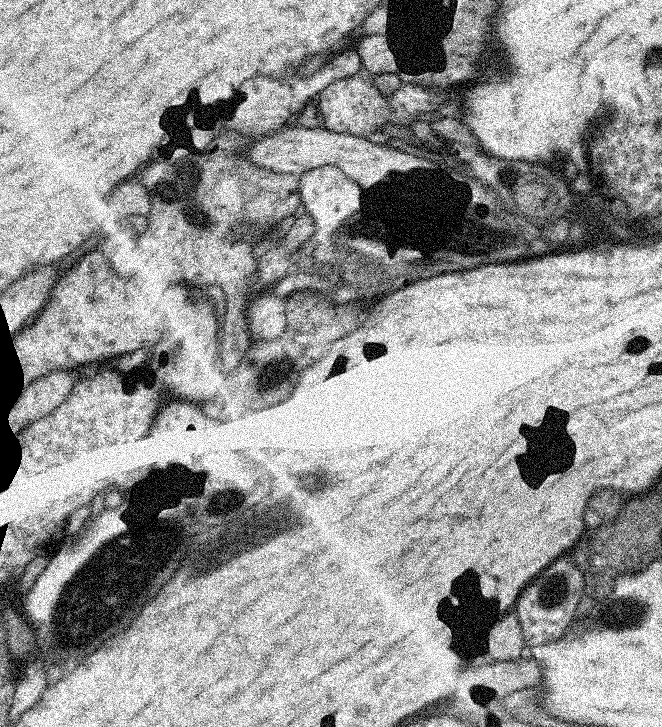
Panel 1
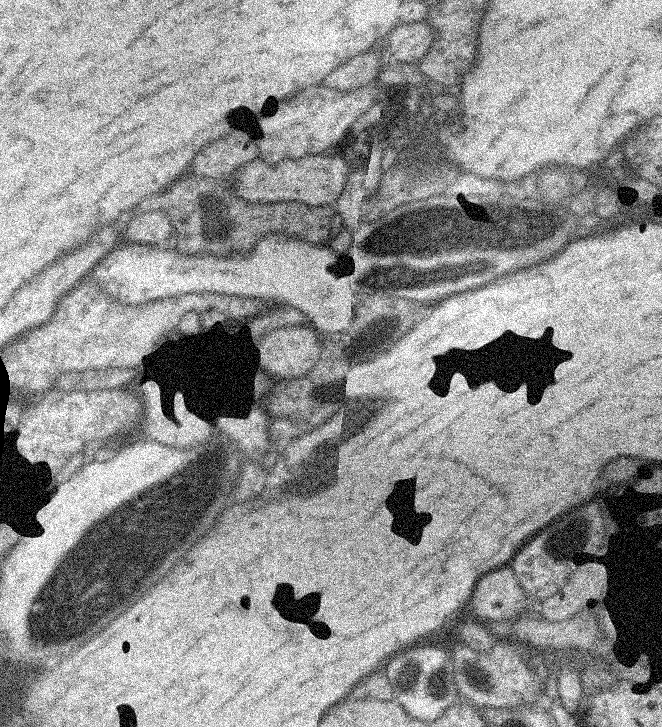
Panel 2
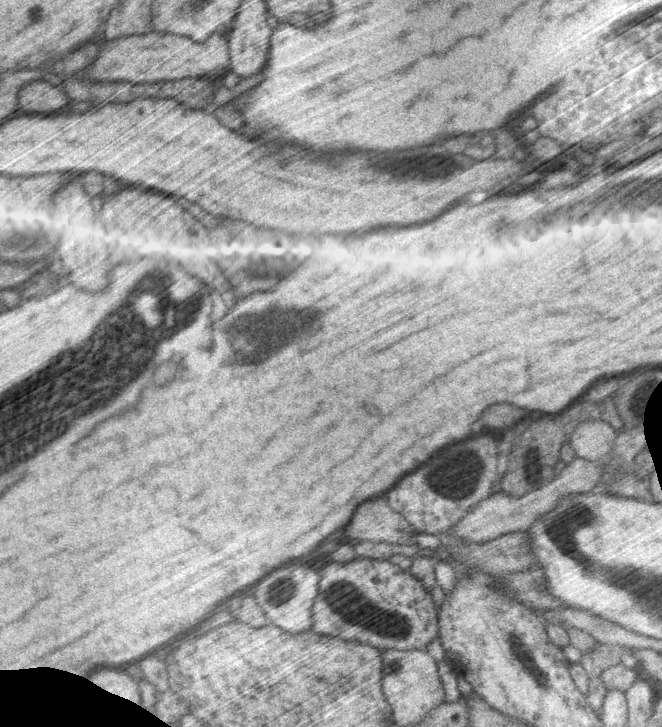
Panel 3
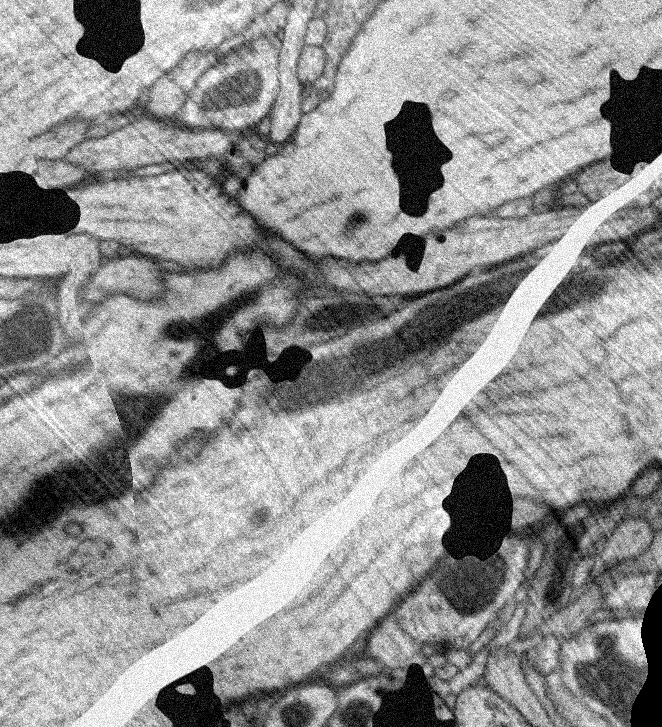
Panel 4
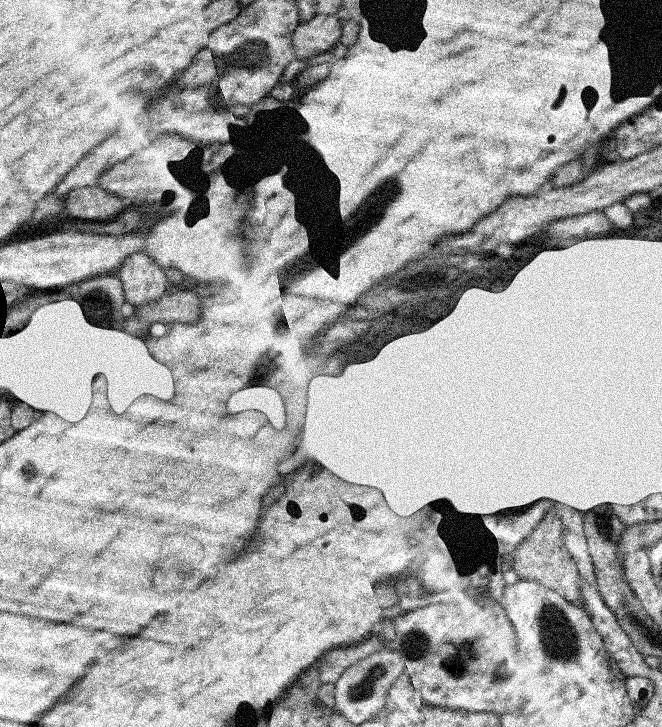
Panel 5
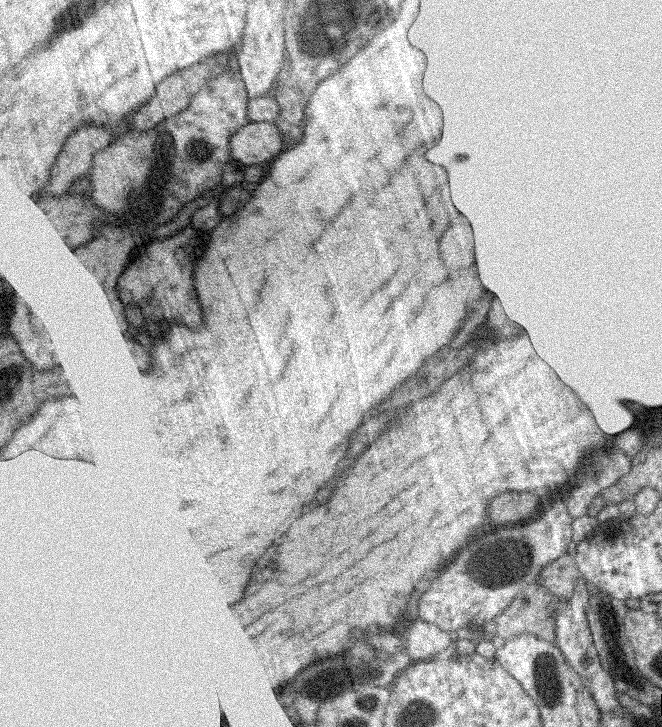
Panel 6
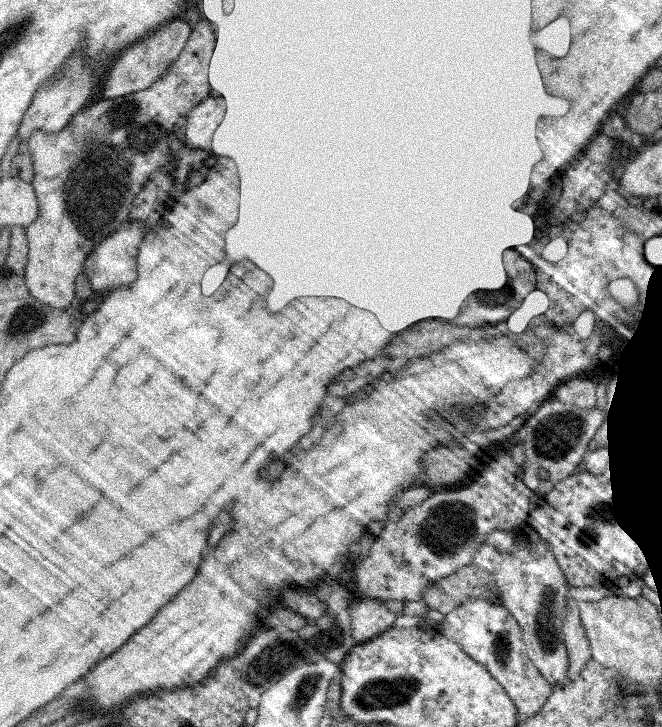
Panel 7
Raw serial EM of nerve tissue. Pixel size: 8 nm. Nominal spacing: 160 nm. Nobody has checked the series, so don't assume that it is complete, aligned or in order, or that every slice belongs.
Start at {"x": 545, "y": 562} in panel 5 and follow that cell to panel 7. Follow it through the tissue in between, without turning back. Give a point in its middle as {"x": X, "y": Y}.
{"x": 469, "y": 582}

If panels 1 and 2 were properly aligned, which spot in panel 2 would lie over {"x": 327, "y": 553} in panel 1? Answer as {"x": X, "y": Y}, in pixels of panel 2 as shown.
{"x": 311, "y": 524}

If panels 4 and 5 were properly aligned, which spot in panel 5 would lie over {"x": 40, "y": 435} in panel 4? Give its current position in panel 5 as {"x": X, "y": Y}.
{"x": 109, "y": 443}

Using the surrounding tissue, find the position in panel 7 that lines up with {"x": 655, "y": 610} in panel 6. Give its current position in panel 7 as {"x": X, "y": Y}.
{"x": 613, "y": 592}

